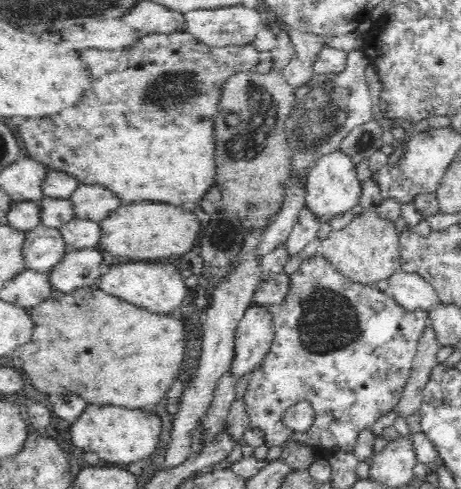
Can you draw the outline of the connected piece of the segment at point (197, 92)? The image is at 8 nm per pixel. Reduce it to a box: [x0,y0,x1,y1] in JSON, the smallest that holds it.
[16,30,260,205]

